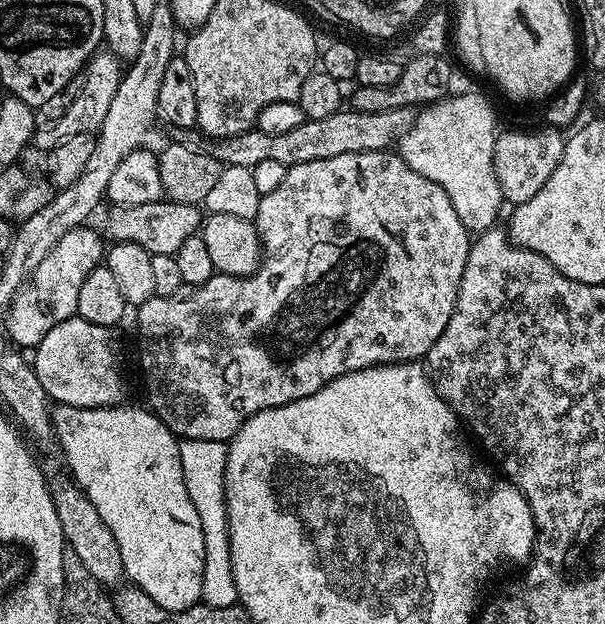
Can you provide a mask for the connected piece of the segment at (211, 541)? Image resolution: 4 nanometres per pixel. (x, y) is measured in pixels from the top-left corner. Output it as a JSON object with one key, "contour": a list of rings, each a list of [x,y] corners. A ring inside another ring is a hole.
{"contour":[[[183,439],[180,442],[180,459],[182,460],[182,480],[186,484],[186,492],[190,495],[194,508],[198,511],[198,520],[202,523],[202,544],[206,544],[206,560],[202,564],[202,592],[200,593],[200,602],[210,608],[230,608],[237,605],[240,601],[238,596],[238,584],[234,584],[234,568],[230,564],[230,528],[228,527],[228,513],[226,512],[226,460],[228,459],[228,442],[219,442],[218,440],[190,440]]]}

